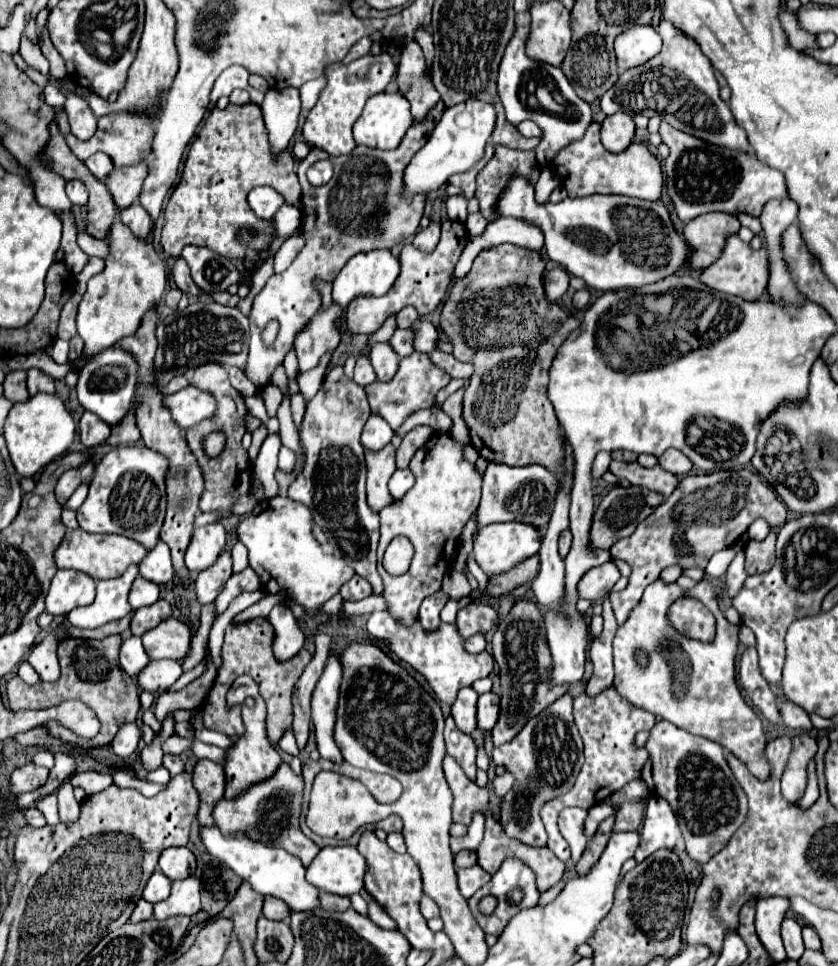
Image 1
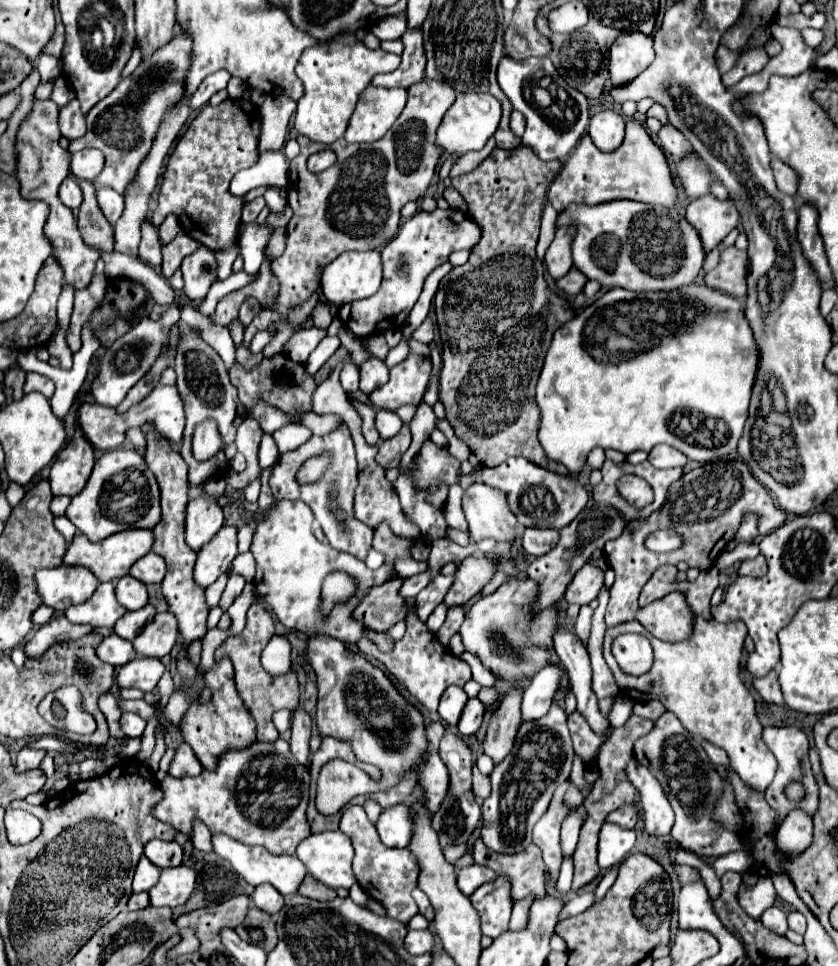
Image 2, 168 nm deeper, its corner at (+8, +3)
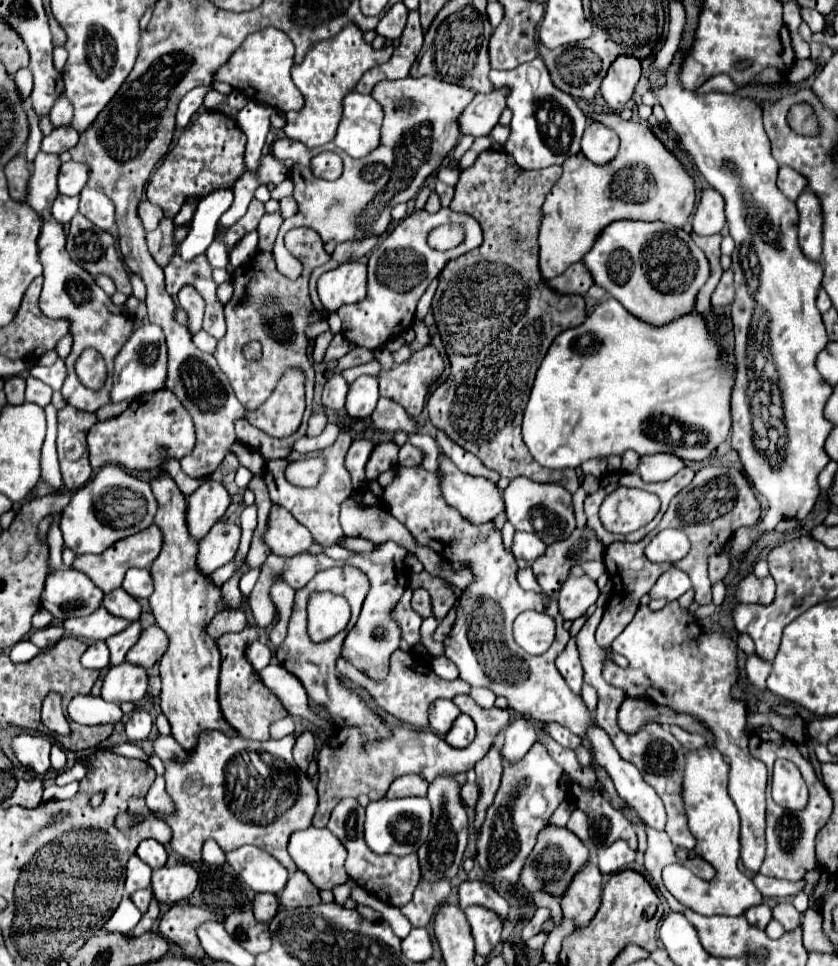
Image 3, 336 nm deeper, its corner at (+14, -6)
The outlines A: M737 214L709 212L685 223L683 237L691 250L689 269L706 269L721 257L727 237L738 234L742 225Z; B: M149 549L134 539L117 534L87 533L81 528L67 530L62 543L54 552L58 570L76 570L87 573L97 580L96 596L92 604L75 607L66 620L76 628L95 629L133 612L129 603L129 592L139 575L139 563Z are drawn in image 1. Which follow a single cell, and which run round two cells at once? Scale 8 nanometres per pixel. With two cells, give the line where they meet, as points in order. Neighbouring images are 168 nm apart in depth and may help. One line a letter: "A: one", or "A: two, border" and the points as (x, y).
A: one
B: two, border (138, 564), (132, 563), (124, 572), (113, 578), (97, 580)

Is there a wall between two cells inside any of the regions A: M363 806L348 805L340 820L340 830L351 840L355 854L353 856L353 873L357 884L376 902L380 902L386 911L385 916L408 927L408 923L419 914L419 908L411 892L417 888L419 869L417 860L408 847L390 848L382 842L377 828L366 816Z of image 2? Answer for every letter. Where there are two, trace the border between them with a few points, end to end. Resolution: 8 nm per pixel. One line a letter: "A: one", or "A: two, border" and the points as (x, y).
A: one

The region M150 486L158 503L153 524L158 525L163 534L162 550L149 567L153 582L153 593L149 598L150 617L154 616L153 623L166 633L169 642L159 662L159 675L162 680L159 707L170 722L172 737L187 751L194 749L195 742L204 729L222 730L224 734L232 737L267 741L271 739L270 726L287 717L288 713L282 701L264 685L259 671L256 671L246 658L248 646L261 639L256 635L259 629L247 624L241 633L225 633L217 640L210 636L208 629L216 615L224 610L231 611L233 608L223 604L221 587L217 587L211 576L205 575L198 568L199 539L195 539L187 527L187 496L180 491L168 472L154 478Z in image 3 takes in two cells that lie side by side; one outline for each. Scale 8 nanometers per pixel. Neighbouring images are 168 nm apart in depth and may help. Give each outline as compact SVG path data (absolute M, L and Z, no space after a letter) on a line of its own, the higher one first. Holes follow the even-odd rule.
M168 472L154 478L150 486L158 503L153 524L158 525L163 534L162 550L149 567L153 582L153 593L149 598L150 617L154 616L153 623L166 633L169 642L159 662L162 680L159 707L170 722L172 737L189 751L194 749L204 729L222 730L229 736L238 736L219 709L221 655L217 640L208 633L216 615L233 608L223 604L221 587L217 587L211 576L198 568L199 539L195 539L187 527L187 496L180 491Z
M247 624L241 633L229 632L217 638L218 650L221 655L220 674L218 676L218 704L222 710L224 720L239 737L250 738L255 741L271 739L270 726L274 722L288 716L286 708L278 696L264 685L254 667L246 658L246 650L250 644L261 639L259 629Z

